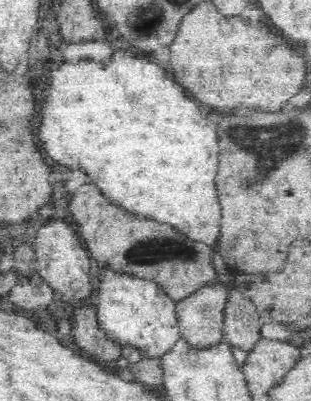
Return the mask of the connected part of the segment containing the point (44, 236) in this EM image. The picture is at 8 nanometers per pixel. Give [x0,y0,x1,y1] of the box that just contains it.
[33,217,93,307]

